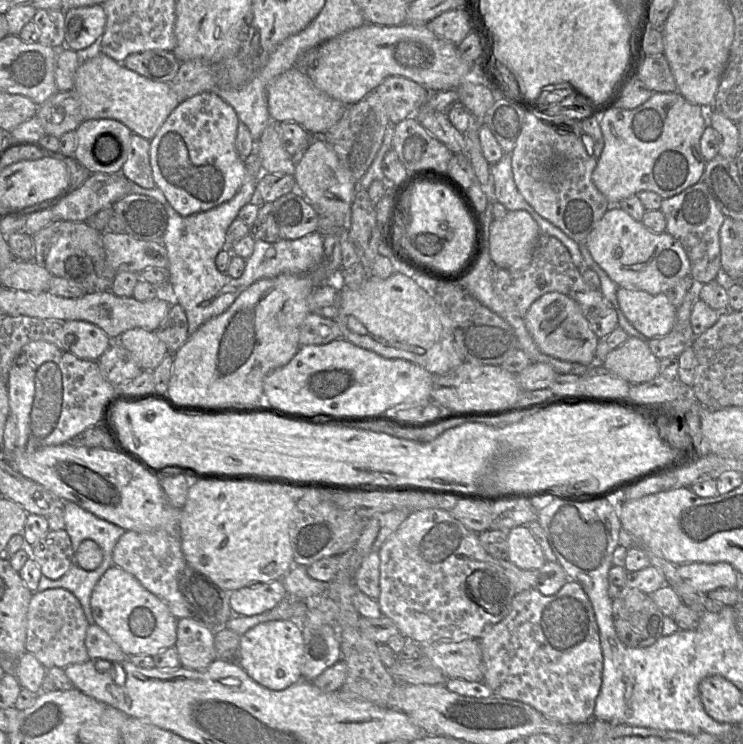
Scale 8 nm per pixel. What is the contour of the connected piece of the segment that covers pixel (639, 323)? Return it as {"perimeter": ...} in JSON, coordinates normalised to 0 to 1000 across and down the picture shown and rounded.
{"perimeter":[[[832,386],[830,401],[845,431],[872,456],[892,453],[903,446],[911,414],[896,394],[878,397],[864,390]]]}

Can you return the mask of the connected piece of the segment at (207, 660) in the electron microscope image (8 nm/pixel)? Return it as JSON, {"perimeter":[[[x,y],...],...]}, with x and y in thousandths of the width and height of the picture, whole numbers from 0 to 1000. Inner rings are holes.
{"perimeter":[[[265,831],[238,832],[237,872],[242,895],[269,901],[292,886],[288,868],[288,849]]]}

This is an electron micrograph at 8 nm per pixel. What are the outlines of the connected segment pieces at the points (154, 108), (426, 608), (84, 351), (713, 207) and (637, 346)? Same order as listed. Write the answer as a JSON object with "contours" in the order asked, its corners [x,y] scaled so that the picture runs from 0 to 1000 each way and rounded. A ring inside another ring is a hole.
{"contours":[[[[132,66],[122,67],[112,78],[101,103],[100,118],[108,137],[112,163],[125,160],[155,160],[198,188],[203,188],[227,153],[244,134],[227,112],[202,108]]],[[[572,684],[550,692],[545,702],[514,733],[511,746],[511,801],[507,806],[514,828],[526,832],[537,844],[541,853],[563,866],[584,863],[622,863],[629,859],[645,859],[657,843],[672,837],[688,820],[690,804],[712,792],[720,792],[734,801],[748,798],[766,780],[759,765],[751,755],[736,754],[728,763],[703,766],[685,753],[673,753],[659,747],[649,735],[643,718],[631,712],[604,687],[594,684]]],[[[86,431],[86,446],[101,450],[101,458],[93,465],[93,472],[104,481],[117,485],[131,485],[139,474],[159,456],[148,456],[132,438],[116,431]]],[[[946,242],[915,261],[892,267],[888,282],[896,292],[896,310],[919,331],[929,349],[933,375],[950,382],[972,370],[968,310],[977,290],[965,277]]],[[[847,452],[837,464],[818,474],[810,491],[849,517],[869,515],[887,504],[887,483],[879,476],[869,460],[856,453]]]]}

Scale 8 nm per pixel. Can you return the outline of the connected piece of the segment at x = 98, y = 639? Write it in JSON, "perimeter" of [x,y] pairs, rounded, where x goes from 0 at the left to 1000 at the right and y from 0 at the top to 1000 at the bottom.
{"perimeter":[[[120,840],[116,847],[114,868],[122,887],[166,890],[174,882],[133,841]]]}

